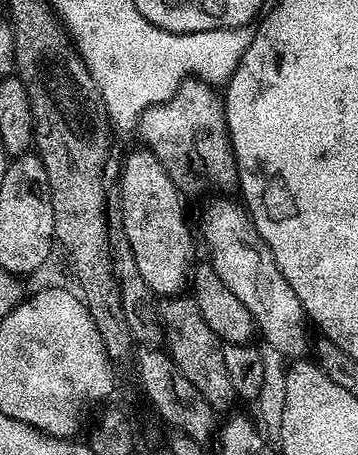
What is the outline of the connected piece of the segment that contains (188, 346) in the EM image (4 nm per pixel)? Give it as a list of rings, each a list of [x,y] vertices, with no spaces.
[[[172,297],[168,303],[159,308],[160,322],[164,325],[164,343],[167,350],[176,363],[176,367],[206,397],[206,401],[212,406],[213,411],[223,413],[237,402],[234,393],[234,384],[230,381],[230,373],[226,373],[226,361],[224,360],[224,347],[222,341],[206,325],[202,317],[202,309],[198,309],[196,300],[191,297]]]

